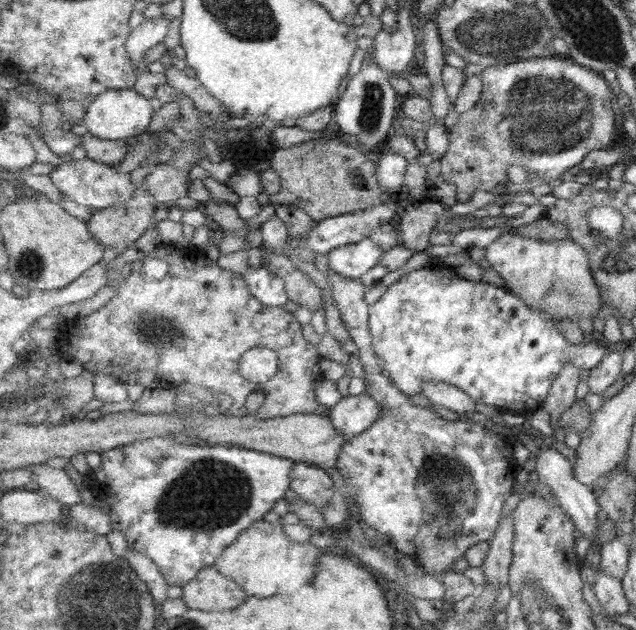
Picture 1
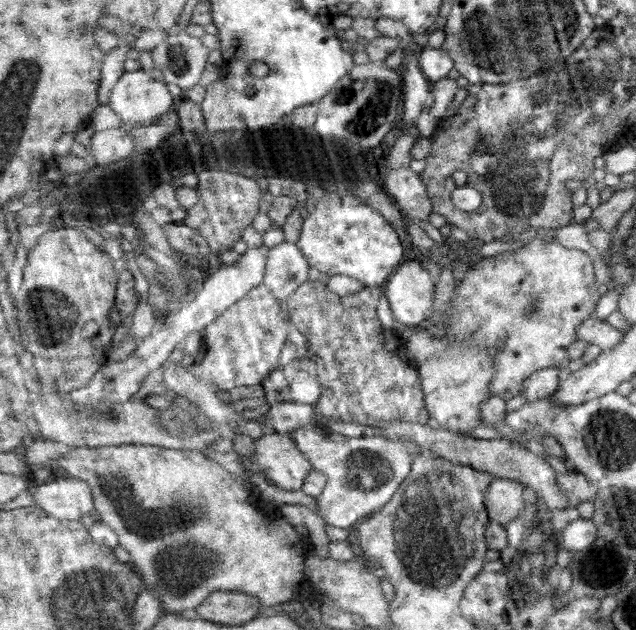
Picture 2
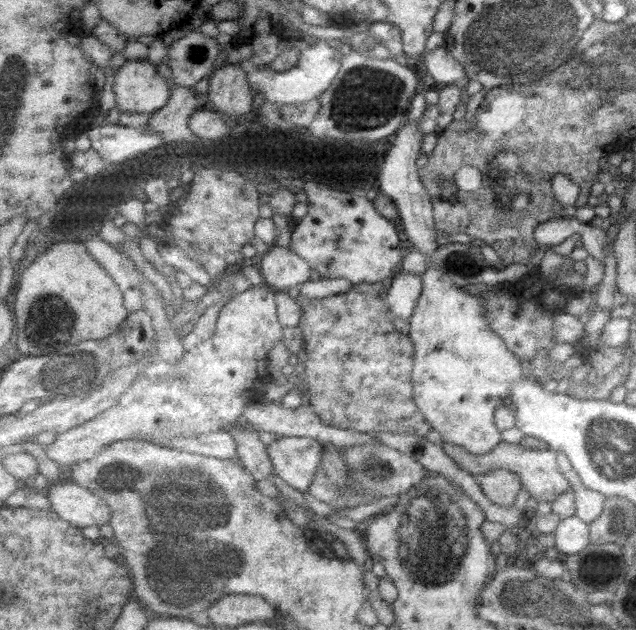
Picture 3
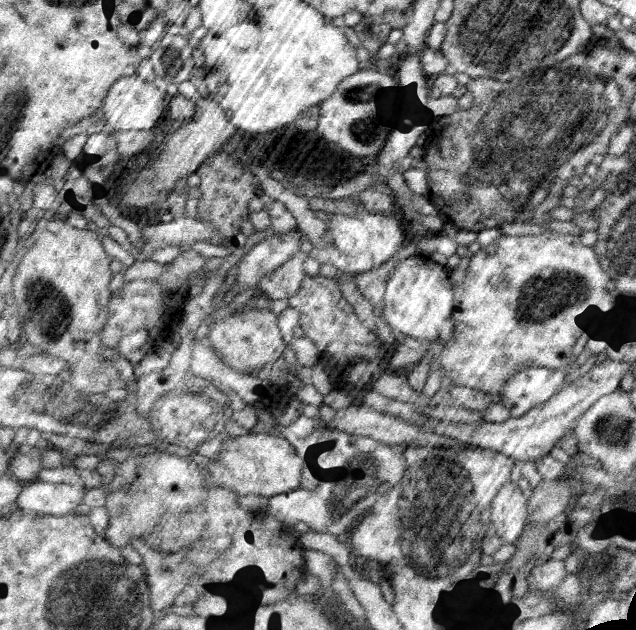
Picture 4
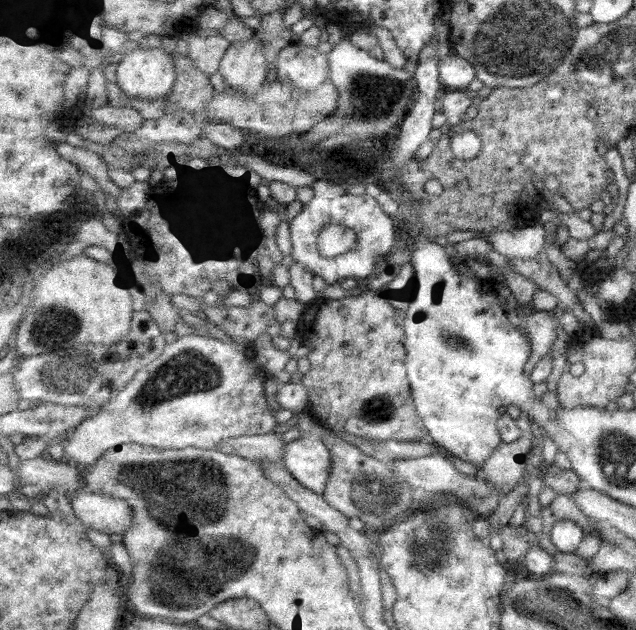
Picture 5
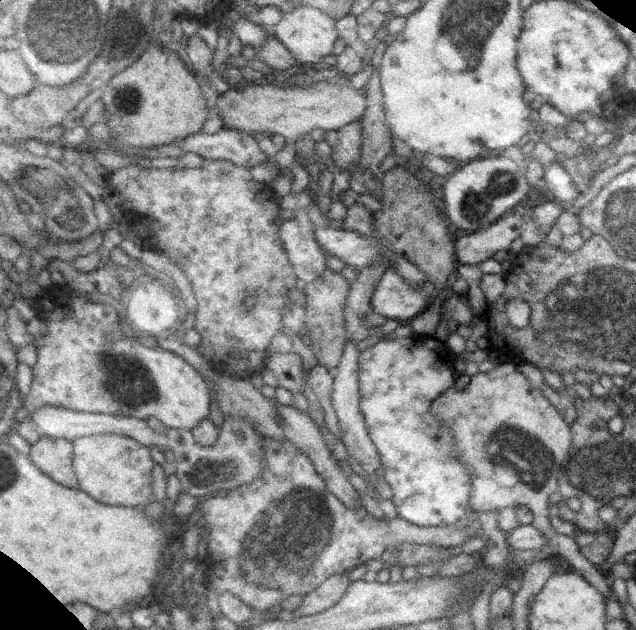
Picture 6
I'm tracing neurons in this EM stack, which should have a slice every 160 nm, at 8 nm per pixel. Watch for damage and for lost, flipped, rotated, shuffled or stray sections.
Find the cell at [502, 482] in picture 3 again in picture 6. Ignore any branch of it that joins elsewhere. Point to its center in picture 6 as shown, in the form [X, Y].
[330, 594]

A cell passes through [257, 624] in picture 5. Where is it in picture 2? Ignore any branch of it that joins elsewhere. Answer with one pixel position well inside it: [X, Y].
[228, 608]

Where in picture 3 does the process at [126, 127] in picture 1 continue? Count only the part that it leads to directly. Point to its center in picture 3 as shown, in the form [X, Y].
[141, 88]

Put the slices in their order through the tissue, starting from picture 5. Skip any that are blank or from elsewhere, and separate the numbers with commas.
5, 3, 2, 4, 6, 1

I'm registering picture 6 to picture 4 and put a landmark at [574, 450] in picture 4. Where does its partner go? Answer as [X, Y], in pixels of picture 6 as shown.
[423, 585]

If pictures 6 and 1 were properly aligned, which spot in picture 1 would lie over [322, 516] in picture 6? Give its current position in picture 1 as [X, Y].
[453, 464]

